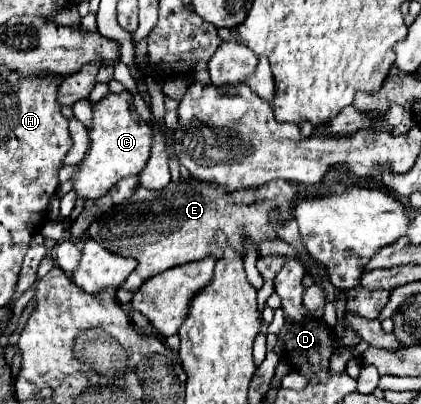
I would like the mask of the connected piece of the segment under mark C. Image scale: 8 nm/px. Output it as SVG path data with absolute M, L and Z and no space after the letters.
M122 91L110 93L94 105L94 129L90 131L92 143L84 161L78 165L76 175L72 177L72 187L80 197L100 199L120 179L138 175L146 167L152 147L152 127L136 113L132 101L134 95L130 91Z

